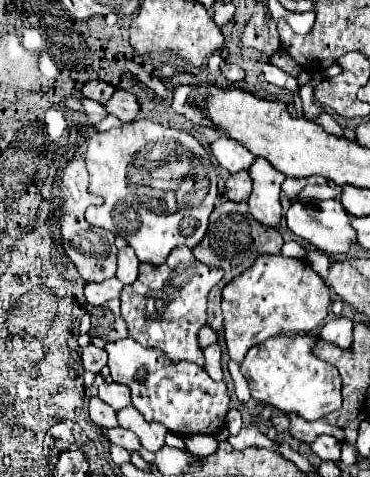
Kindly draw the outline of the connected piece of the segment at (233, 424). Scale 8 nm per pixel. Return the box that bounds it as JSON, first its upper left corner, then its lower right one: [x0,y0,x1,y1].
[227,410,243,434]

